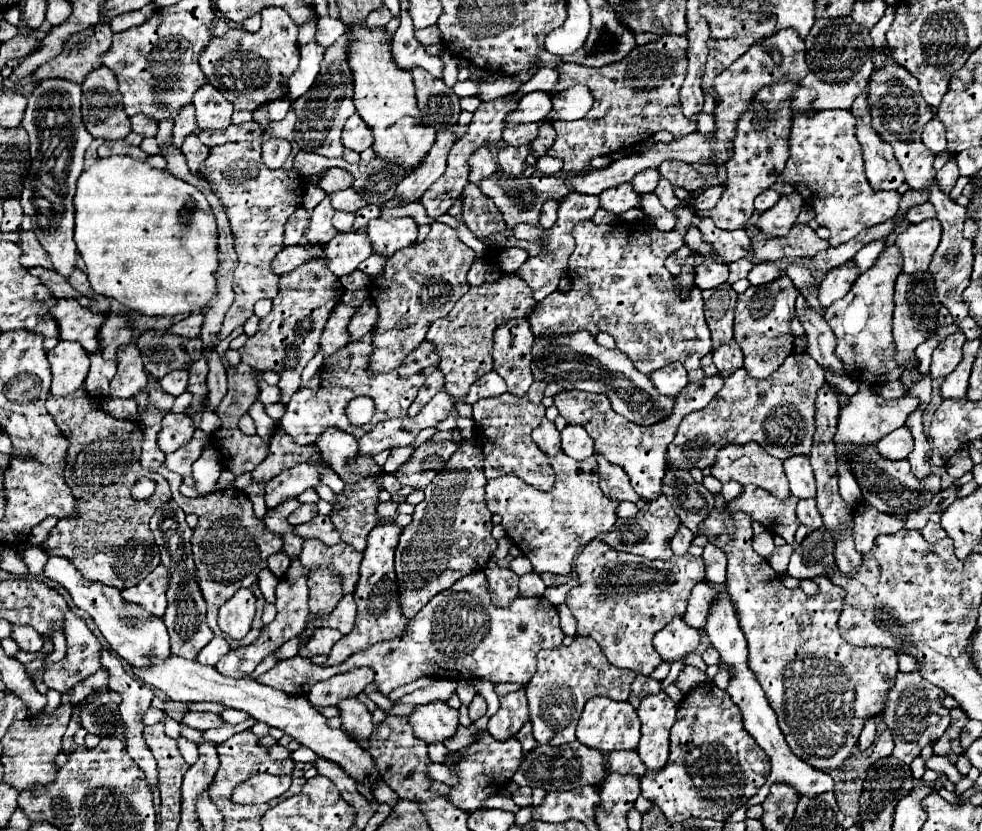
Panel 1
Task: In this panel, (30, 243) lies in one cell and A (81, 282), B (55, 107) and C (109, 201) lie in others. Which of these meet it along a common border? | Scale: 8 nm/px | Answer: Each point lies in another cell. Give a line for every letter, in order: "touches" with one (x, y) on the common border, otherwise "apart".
A: apart
B: touches (43, 248)
C: apart

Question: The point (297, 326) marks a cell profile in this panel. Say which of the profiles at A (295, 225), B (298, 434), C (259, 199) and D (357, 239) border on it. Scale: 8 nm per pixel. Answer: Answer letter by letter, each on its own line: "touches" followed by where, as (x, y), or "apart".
A: apart
B: touches (291, 396)
C: touches (277, 288)
D: touches (329, 268)

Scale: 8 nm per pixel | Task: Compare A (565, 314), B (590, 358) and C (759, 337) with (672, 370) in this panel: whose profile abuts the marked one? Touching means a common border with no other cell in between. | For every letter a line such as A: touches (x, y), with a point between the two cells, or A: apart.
A: touches (683, 366)
B: touches (658, 390)
C: apart

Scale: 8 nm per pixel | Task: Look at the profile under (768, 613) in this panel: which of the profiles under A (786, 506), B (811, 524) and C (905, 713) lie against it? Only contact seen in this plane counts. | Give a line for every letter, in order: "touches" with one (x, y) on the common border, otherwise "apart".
A: touches (741, 509)
B: apart
C: touches (889, 691)

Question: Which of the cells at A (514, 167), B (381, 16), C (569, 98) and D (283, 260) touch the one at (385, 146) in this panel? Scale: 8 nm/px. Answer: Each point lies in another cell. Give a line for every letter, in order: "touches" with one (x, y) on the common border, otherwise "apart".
A: apart
B: touches (372, 26)
C: apart
D: apart

